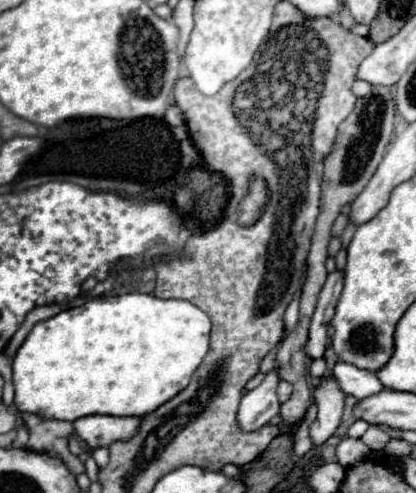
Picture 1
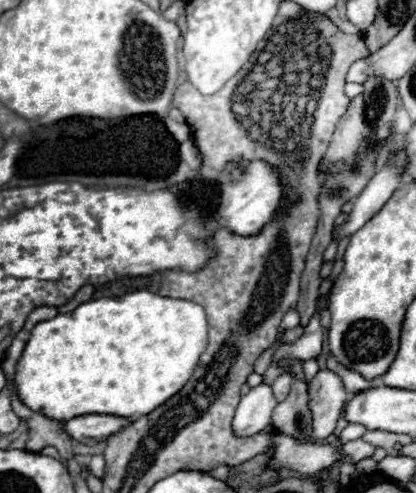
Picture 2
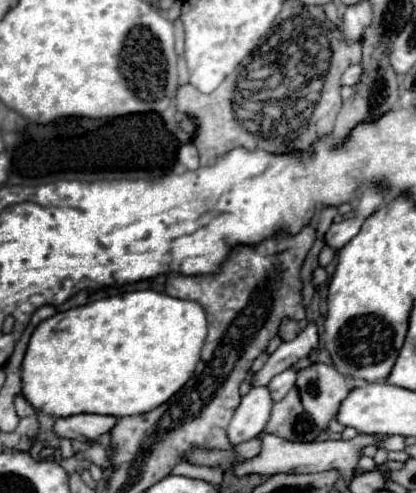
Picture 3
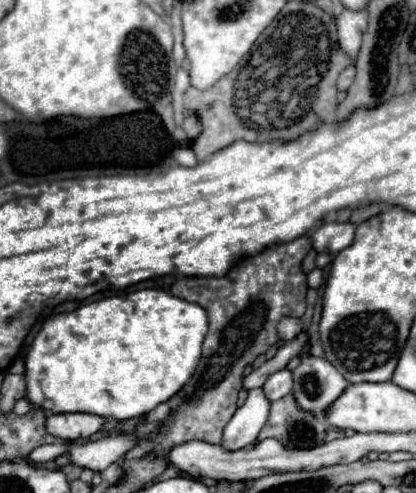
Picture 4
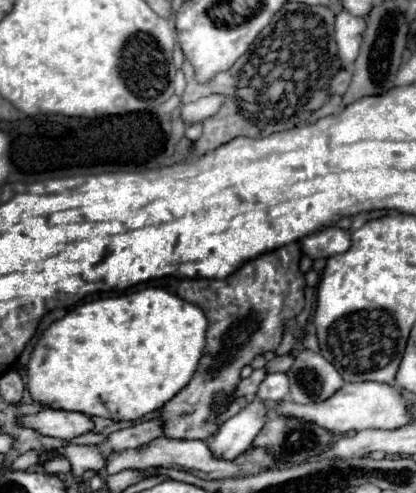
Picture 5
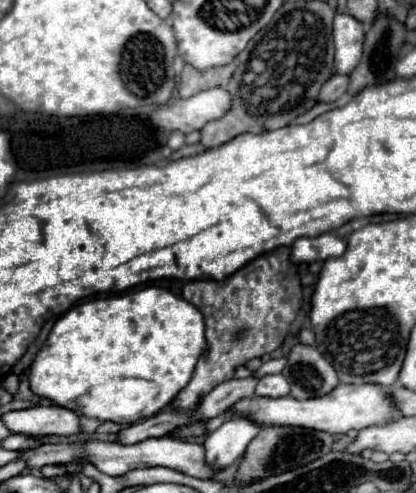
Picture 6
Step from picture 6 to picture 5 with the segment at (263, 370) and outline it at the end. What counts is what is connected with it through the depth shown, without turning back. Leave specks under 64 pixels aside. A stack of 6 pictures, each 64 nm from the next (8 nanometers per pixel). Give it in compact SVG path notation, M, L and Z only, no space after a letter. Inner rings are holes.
M288 354L288 356L278 356L278 358L274 358L274 360L270 360L270 362L266 362L266 366L264 366L264 370L266 372L286 372L290 366L292 366L292 356Z

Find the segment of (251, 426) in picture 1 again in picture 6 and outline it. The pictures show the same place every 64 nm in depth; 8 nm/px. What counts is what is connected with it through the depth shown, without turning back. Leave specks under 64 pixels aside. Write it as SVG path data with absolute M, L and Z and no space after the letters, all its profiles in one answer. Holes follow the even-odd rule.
M240 416L226 420L216 432L208 434L204 442L206 464L216 470L228 468L238 458L244 456L246 446L258 432L260 432L258 424L252 424L250 420L244 420Z

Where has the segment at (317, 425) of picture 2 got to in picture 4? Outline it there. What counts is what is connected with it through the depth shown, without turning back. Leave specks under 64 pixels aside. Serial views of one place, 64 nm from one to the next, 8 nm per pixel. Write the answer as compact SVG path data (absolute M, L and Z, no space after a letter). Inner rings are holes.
M312 354L302 356L302 362L292 370L292 380L296 404L316 416L320 416L320 412L324 412L324 408L328 408L328 404L348 386L344 376L328 364L328 360Z

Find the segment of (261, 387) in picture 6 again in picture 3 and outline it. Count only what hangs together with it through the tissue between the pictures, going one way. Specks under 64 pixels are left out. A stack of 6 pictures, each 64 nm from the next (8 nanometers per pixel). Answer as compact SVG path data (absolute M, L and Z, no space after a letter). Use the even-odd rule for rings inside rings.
M292 368L276 374L276 376L270 380L270 384L268 384L268 390L270 390L272 400L274 400L274 402L282 400L282 398L288 394L288 390L294 386L294 382L296 382L296 372L294 372Z

